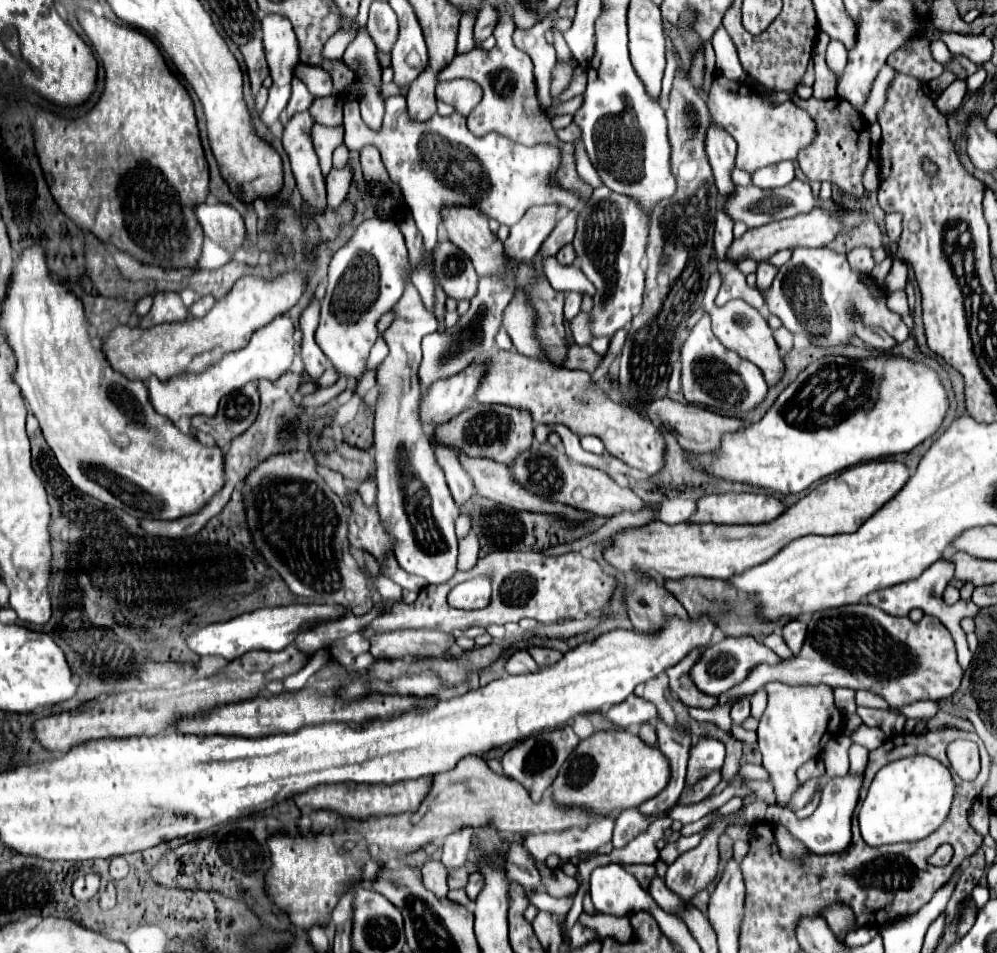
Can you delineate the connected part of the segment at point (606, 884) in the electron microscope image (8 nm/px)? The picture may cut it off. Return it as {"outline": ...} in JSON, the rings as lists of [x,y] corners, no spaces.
{"outline":[[[619,863],[597,867],[591,873],[591,899],[597,913],[609,913],[617,917],[635,911],[651,911],[651,915],[659,913],[653,897],[643,891],[639,881],[625,873]]]}

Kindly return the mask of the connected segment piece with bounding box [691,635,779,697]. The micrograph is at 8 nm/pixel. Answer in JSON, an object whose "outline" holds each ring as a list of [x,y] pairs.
{"outline":[[[751,635],[725,637],[723,641],[705,649],[701,659],[691,669],[691,677],[703,693],[717,697],[717,695],[723,695],[723,691],[729,691],[731,687],[735,687],[735,683],[741,683],[741,679],[745,679],[751,673],[751,669],[757,667],[759,663],[779,663],[779,655],[775,655],[769,647],[765,647]]]}

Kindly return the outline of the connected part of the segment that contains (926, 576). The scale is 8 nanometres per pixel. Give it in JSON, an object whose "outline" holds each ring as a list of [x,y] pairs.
{"outline":[[[939,559],[937,563],[933,563],[929,569],[925,569],[921,573],[921,577],[913,579],[913,581],[905,581],[905,583],[899,583],[899,585],[893,585],[893,587],[887,587],[887,589],[879,589],[875,593],[869,593],[867,601],[883,611],[887,611],[889,615],[897,615],[897,617],[905,617],[913,607],[919,607],[923,609],[927,615],[933,615],[937,619],[941,619],[941,623],[951,631],[951,635],[955,637],[955,645],[957,645],[957,653],[959,653],[959,663],[963,667],[963,671],[967,671],[969,663],[971,663],[971,651],[967,647],[967,641],[965,641],[965,631],[961,629],[961,619],[963,617],[975,617],[981,609],[973,603],[973,601],[959,601],[955,605],[945,605],[943,603],[943,589],[949,585],[951,577],[953,577],[953,571],[955,567],[951,567],[951,563],[947,563],[947,559]]]}

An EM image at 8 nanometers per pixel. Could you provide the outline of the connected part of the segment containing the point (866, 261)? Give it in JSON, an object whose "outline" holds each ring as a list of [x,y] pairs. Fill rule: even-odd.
{"outline":[[[859,247],[859,249],[853,249],[849,255],[847,255],[847,261],[851,263],[851,267],[863,275],[869,275],[871,269],[875,267],[875,261],[871,257],[871,249],[867,247]]]}

